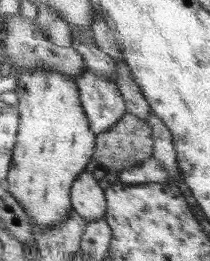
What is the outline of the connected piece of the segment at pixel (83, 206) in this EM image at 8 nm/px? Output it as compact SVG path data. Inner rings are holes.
M85 171L75 181L73 199L75 210L89 222L102 219L108 214L108 195L93 171Z

